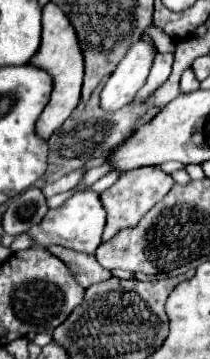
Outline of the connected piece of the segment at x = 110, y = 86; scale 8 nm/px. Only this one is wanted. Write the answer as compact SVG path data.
M137 40L127 50L125 58L119 62L117 70L109 76L101 92L101 106L107 112L115 112L135 98L135 94L147 80L155 54L157 54L155 44L147 40Z

